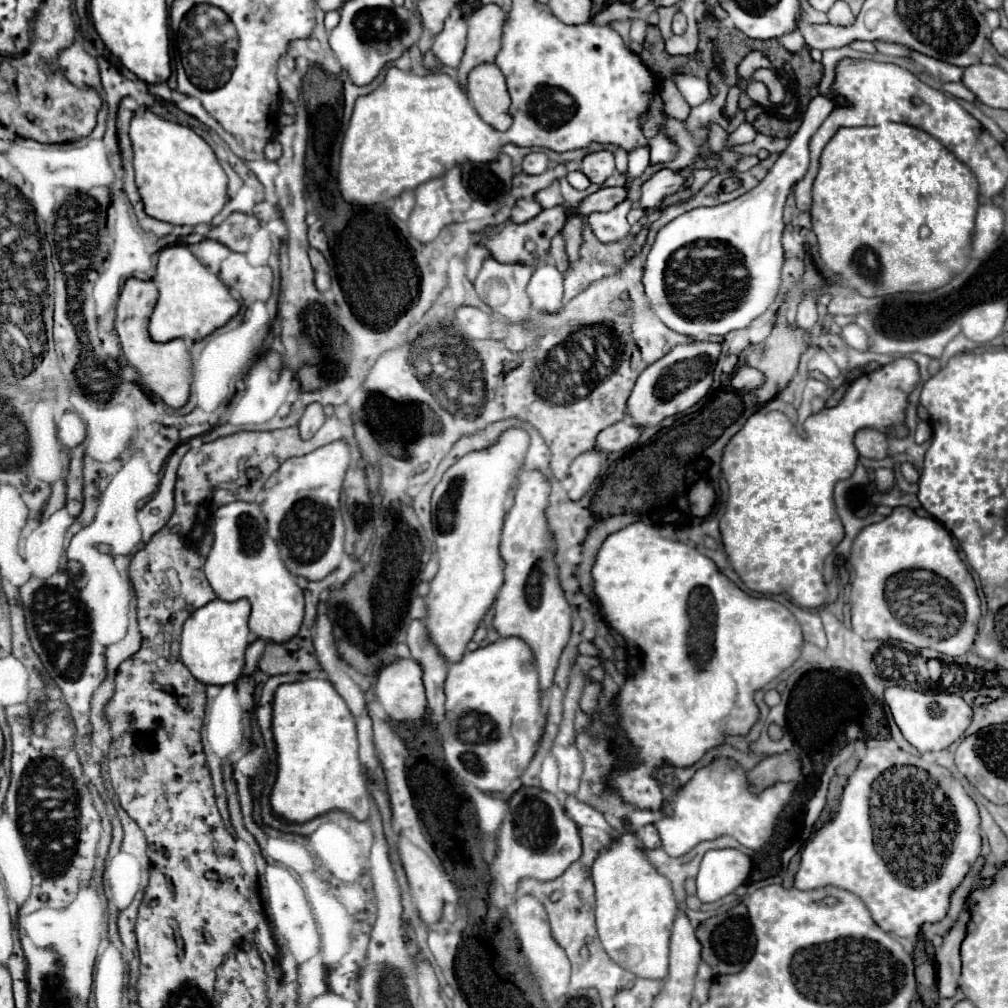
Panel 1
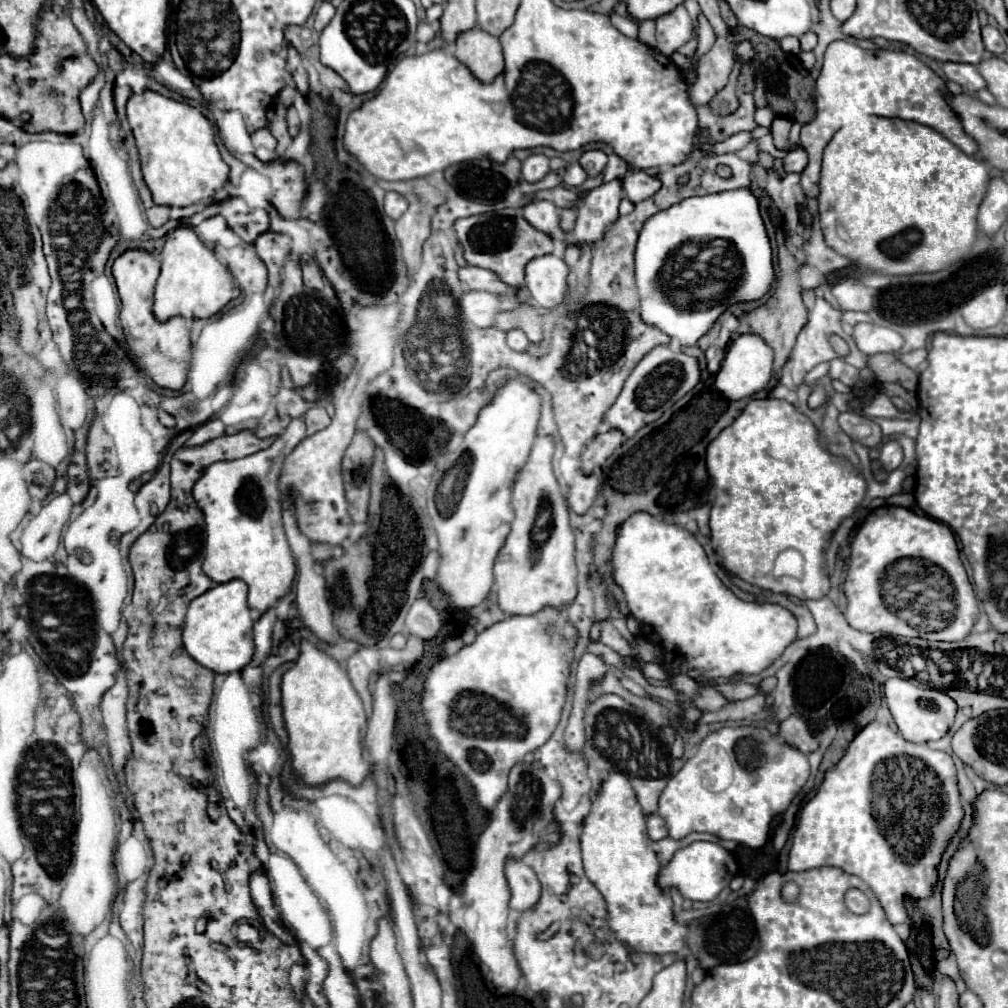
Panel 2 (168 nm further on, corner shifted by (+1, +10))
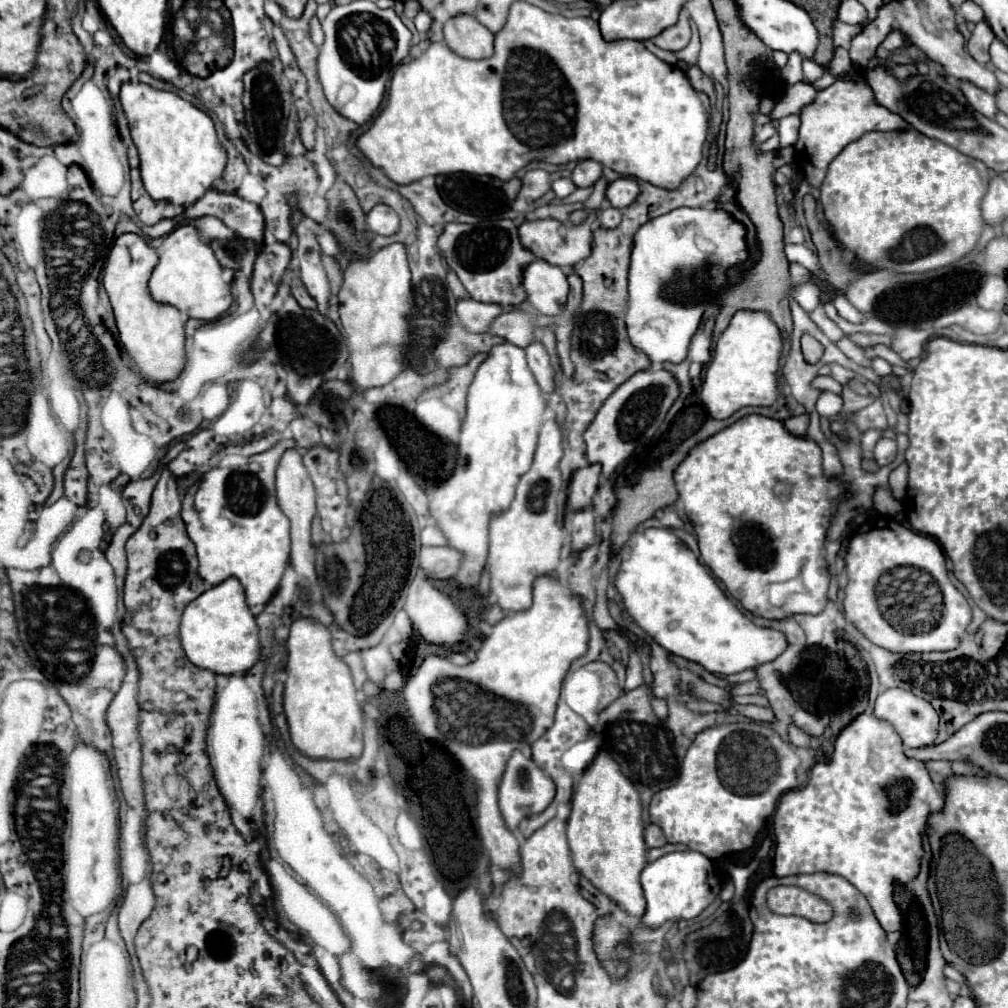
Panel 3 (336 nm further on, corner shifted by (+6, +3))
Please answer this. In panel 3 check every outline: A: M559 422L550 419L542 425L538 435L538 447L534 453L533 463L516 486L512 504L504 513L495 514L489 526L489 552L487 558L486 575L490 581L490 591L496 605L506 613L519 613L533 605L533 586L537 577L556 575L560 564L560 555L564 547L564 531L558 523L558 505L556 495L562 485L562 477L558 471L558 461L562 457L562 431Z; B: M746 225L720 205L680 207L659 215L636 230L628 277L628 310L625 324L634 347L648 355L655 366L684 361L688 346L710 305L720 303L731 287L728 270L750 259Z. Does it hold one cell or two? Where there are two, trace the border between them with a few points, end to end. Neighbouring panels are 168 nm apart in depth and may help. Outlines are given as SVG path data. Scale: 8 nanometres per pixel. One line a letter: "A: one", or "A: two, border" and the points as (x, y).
A: one
B: one

